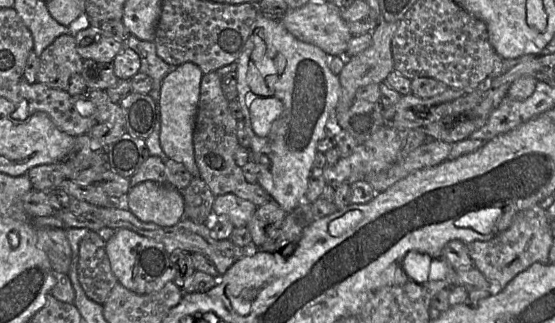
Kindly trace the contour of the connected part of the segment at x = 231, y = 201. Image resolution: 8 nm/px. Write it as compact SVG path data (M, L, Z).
M232 193L216 196L212 206L213 218L226 217L234 227L246 226L256 210L252 202Z

